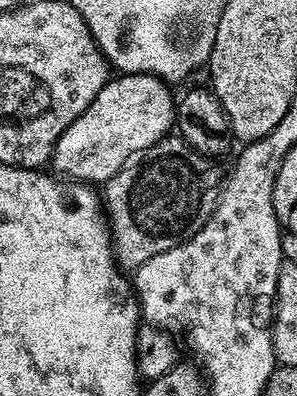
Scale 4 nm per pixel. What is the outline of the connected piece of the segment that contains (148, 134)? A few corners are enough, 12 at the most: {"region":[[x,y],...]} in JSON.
{"region":[[118,75],[63,131],[55,171],[109,181],[171,132],[176,97]]}

